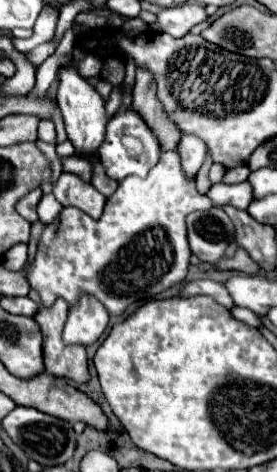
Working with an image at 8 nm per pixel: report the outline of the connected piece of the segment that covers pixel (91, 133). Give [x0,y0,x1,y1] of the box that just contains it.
[57,67,109,157]

